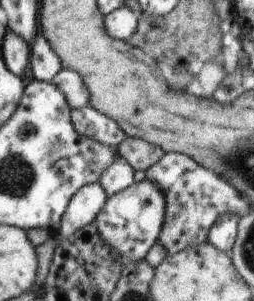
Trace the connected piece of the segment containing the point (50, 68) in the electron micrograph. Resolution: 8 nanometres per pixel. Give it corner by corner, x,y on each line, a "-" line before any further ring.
43,31
38,32
34,43
30,46
30,74
36,80
44,80
52,83
54,77
63,70
62,59
52,49

